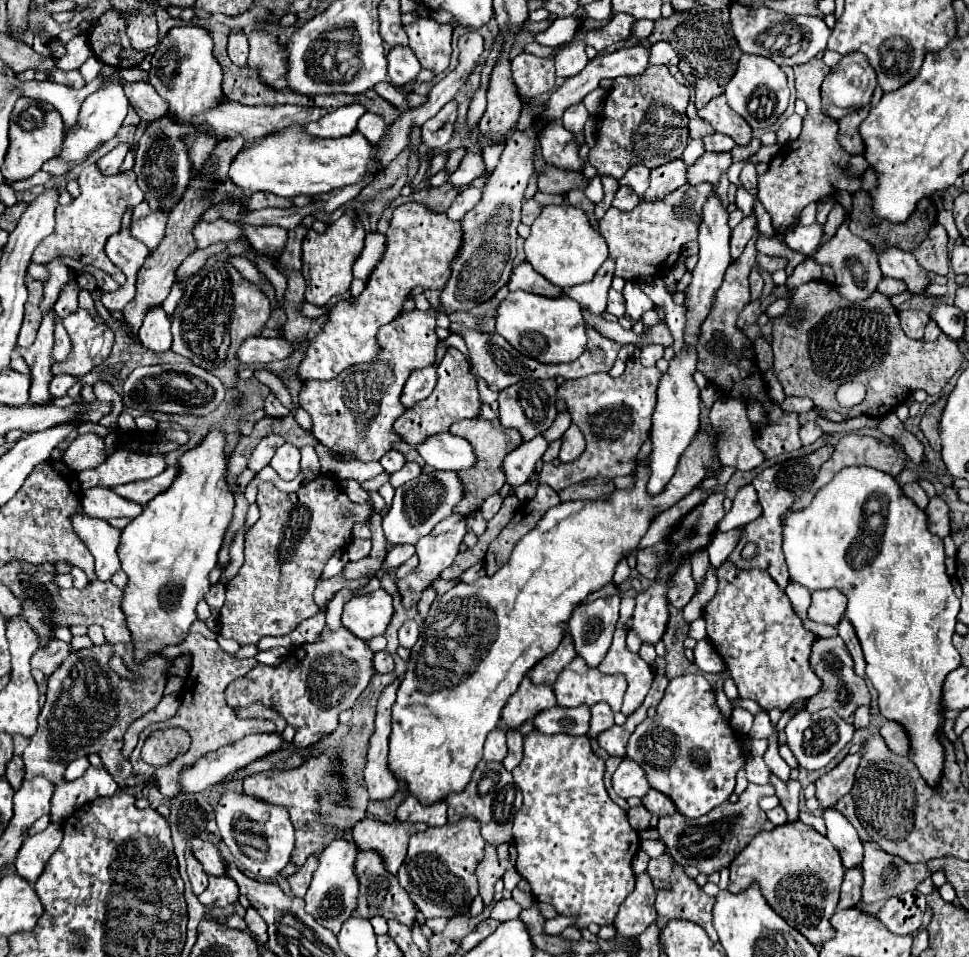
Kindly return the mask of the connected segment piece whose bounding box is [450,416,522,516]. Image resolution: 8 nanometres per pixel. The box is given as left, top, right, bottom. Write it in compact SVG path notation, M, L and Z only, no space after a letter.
M472 418L472 420L460 420L460 422L454 422L450 426L450 432L456 434L456 436L462 436L466 440L470 440L470 444L474 446L474 452L476 452L476 466L472 470L462 470L458 472L460 478L464 480L464 486L466 486L466 496L462 498L462 502L454 508L454 512L462 514L462 516L468 516L472 512L476 512L482 502L498 492L504 484L506 484L506 476L502 474L502 462L506 458L506 454L510 454L520 442L522 442L522 436L514 430L514 428L506 428L498 422L498 418L494 420L484 420L484 418Z

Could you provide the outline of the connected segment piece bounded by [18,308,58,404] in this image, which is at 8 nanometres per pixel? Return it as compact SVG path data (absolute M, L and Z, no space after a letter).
M54 308L48 310L42 318L38 338L30 348L18 348L20 356L30 366L32 386L30 386L30 402L32 404L48 404L50 402L50 366L52 366L52 348L54 348L54 326L58 322L58 314L54 314Z

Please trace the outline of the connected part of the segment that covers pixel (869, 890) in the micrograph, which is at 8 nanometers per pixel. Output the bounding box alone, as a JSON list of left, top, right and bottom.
[836,794,930,904]

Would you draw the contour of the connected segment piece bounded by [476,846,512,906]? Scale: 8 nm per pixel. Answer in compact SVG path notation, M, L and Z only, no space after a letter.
M486 846L484 860L478 864L478 870L476 870L476 876L478 876L478 882L480 882L480 896L482 896L486 906L494 898L494 882L498 878L502 878L508 868L512 868L508 860L496 858L496 846Z

